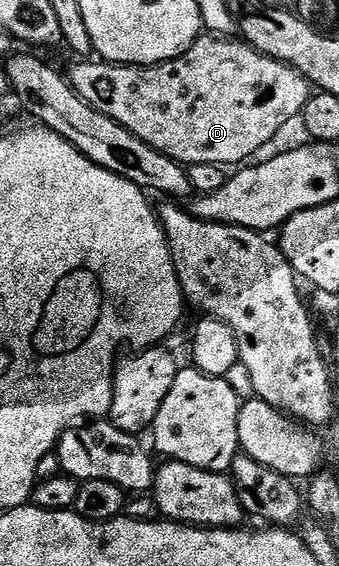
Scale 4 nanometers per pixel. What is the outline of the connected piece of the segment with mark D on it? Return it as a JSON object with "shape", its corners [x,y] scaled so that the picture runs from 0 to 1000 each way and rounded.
{"shape":[[[596,62],[528,101],[428,118],[242,104],[233,115],[209,118],[201,141],[236,175],[283,189],[283,196],[342,210],[342,217],[389,231],[401,246],[437,253],[437,260],[496,274],[507,283],[534,284],[552,295],[578,288],[637,288],[678,295],[687,284],[723,286],[758,279],[758,270],[864,207],[867,212],[888,208],[891,191],[920,170],[920,152],[903,134],[858,115],[779,99],[729,80],[723,71],[678,71],[690,69],[655,62]]]}

